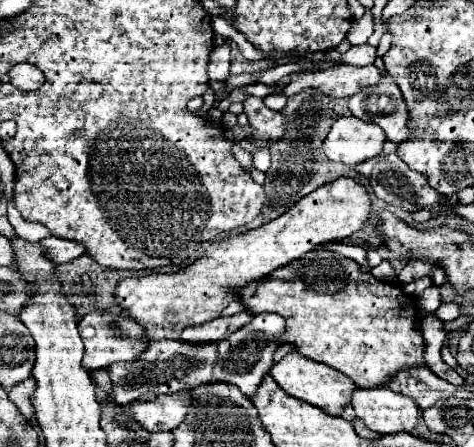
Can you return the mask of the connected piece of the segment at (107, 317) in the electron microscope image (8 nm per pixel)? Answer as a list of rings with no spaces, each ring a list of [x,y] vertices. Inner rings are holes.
[[[96,309],[88,313],[80,320],[78,328],[85,344],[82,365],[89,372],[100,367],[110,367],[112,363],[120,361],[136,361],[150,345],[150,339],[146,337],[146,331],[138,325],[138,321],[122,313],[112,313],[108,309]]]

